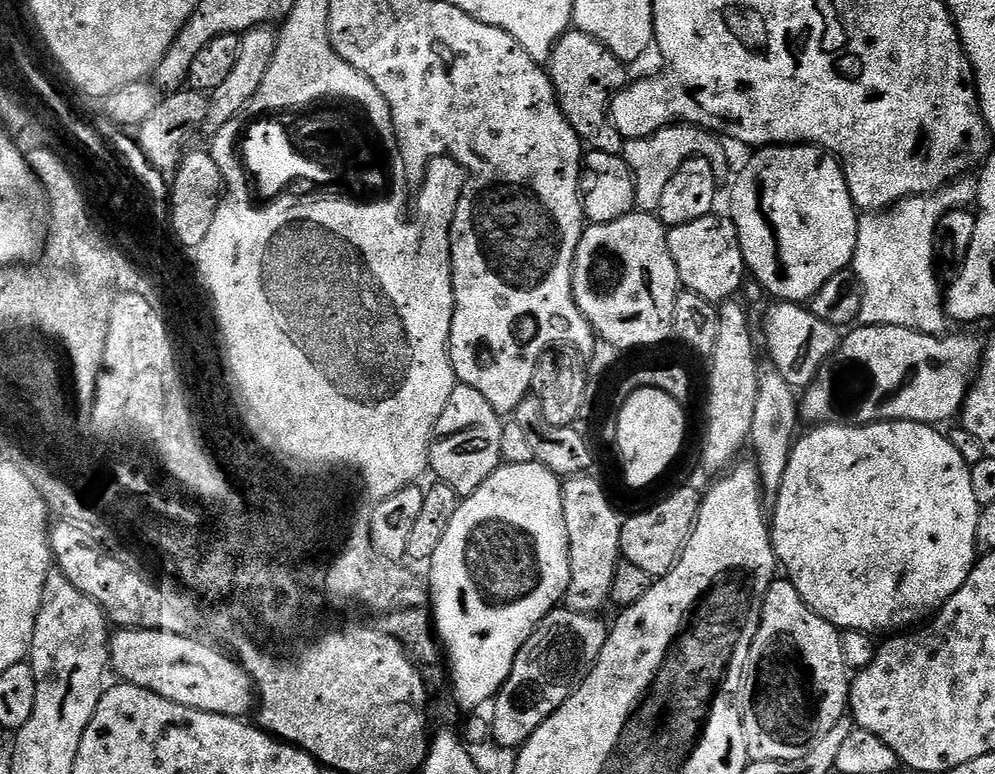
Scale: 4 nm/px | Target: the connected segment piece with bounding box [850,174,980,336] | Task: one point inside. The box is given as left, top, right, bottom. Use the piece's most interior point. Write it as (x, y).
(895, 261)

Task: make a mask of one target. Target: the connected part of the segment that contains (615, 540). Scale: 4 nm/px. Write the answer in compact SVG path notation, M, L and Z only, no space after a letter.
M592 474L574 476L565 479L560 494L562 498L562 510L566 518L566 534L570 546L570 586L568 593L564 595L563 603L575 612L586 612L589 614L599 613L603 604L609 603L608 595L610 586L614 586L614 570L619 566L622 553L620 550L620 525L622 516L612 509L604 488L592 477Z

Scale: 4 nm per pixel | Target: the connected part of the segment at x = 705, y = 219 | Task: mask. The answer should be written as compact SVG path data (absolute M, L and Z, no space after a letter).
M731 215L703 216L694 218L694 222L669 228L668 245L670 258L674 258L674 266L678 270L683 291L699 294L701 298L706 298L706 302L719 306L724 301L733 299L740 287L745 287L746 269L742 242L738 242L738 230Z

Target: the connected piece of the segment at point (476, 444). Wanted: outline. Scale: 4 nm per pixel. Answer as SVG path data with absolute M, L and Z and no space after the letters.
M457 383L454 394L450 394L450 399L446 401L446 410L442 410L432 431L433 441L428 446L428 466L431 475L436 475L433 477L439 483L453 488L461 498L474 494L474 490L478 490L478 486L482 486L482 482L486 482L486 478L490 478L490 474L494 474L502 463L500 455L504 426L505 421L501 413L496 412L494 406L490 406L490 402L486 402L486 398L482 398L482 394L474 390L474 386Z

